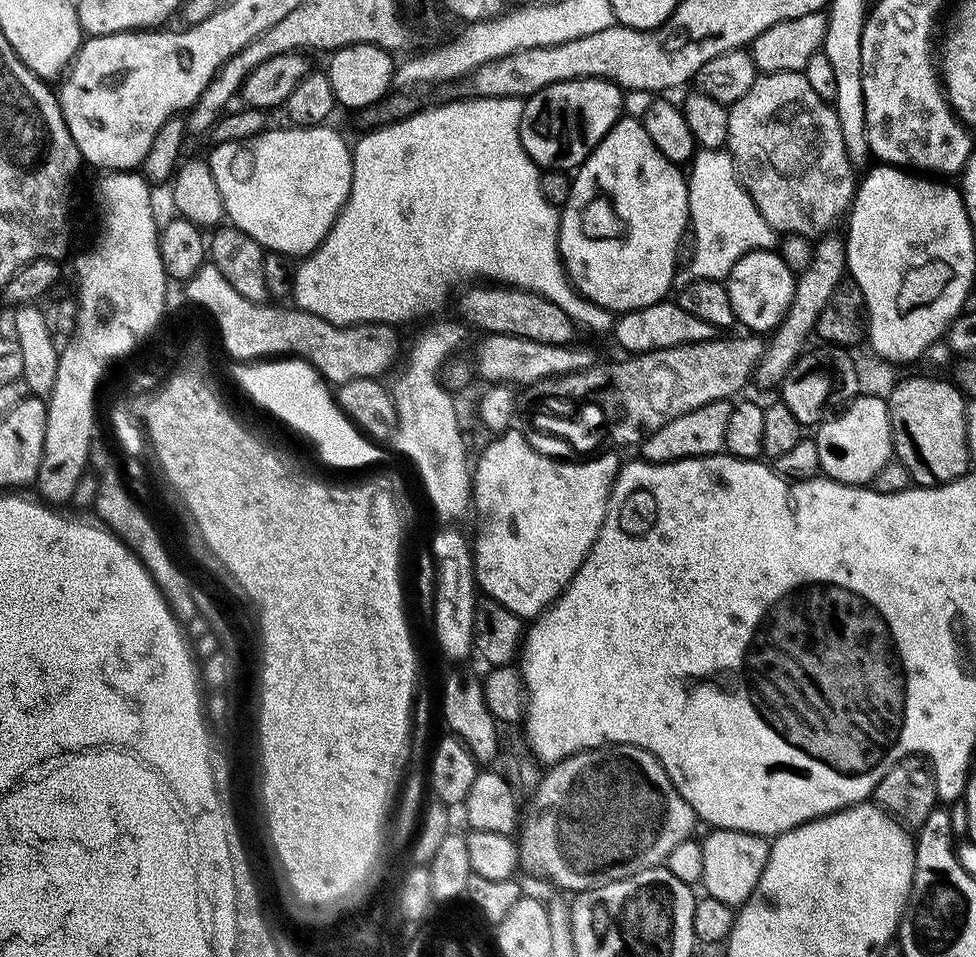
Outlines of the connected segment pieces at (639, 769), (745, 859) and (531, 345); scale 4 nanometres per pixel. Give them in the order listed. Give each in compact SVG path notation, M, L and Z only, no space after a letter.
M609 744L602 748L587 748L584 752L576 752L572 756L566 757L565 760L559 760L545 772L548 773L545 776L543 773L535 785L537 788L536 793L532 796L532 805L529 808L527 805L526 819L518 828L518 864L523 871L525 868L526 871L533 872L534 875L541 876L542 879L549 880L550 883L557 884L560 888L565 888L568 894L585 892L615 880L630 878L642 870L659 868L667 861L670 850L674 850L674 846L678 846L678 842L689 840L694 833L694 822L698 818L696 811L690 806L690 802L686 802L686 798L682 798L682 794L678 794L674 782L670 782L666 770L658 762L658 758L638 746Z
M712 828L702 840L702 878L700 884L709 896L733 906L745 904L766 870L769 841L755 832L739 832L729 828Z
M497 332L485 335L480 344L478 356L478 376L481 380L492 380L493 385L504 386L511 382L513 385L525 384L531 386L542 382L551 376L565 376L571 372L581 372L597 363L595 356L588 348L576 348L572 344L547 344L534 342L530 338L518 338L510 334Z

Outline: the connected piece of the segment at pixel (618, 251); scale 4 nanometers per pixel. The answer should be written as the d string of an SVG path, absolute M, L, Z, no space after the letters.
M639 119L617 120L575 173L570 198L559 209L559 214L560 261L579 296L619 314L654 306L669 295L672 279L678 271L678 242L690 228L688 181L681 165L658 150Z

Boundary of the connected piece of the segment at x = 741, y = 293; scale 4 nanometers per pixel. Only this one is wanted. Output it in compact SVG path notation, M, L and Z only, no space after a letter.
M765 250L763 252L746 254L732 267L732 273L729 274L726 281L726 287L730 294L730 302L734 306L734 314L737 321L741 325L744 323L748 327L745 329L751 330L753 333L771 333L779 326L791 304L791 299L794 298L796 279L797 277L793 275L793 272L787 268L786 262L775 251Z

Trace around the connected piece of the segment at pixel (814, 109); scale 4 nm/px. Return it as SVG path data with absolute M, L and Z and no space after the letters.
M765 72L757 75L754 86L750 86L750 90L746 90L746 94L742 94L742 98L738 98L738 102L728 108L726 150L732 155L740 185L748 191L750 198L754 198L754 206L758 206L762 218L766 218L766 222L770 222L770 226L778 234L792 233L809 238L823 237L833 231L832 224L838 223L839 220L841 223L842 217L852 207L852 200L856 197L858 187L858 176L852 173L854 165L846 152L846 142L842 140L842 126L838 126L838 114L829 101L818 98L818 94L814 94L814 90L810 86L810 82L806 82L803 72Z

